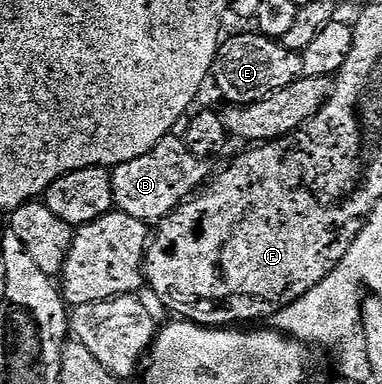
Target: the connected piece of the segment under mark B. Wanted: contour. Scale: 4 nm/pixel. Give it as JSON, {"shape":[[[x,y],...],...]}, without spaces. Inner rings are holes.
{"shape":[[[178,139],[162,140],[149,154],[128,164],[119,164],[111,172],[114,207],[129,214],[136,223],[158,223],[193,198],[208,183],[213,172],[209,166],[206,159],[197,157]]]}

